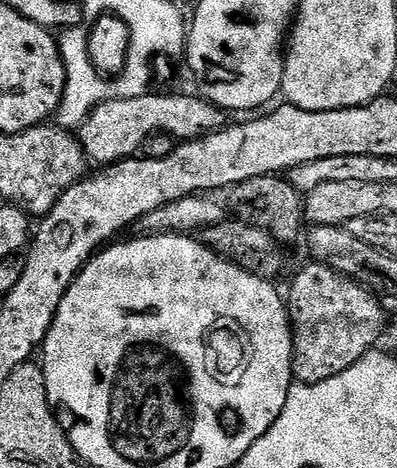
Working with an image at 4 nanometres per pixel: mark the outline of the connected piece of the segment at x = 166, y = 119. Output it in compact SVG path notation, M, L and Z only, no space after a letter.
M203 95L196 96L139 96L125 100L107 100L92 109L78 131L78 139L84 146L85 157L93 165L107 166L120 160L135 157L152 136L164 133L176 142L197 140L210 132L219 132L225 127L225 109L217 108Z

